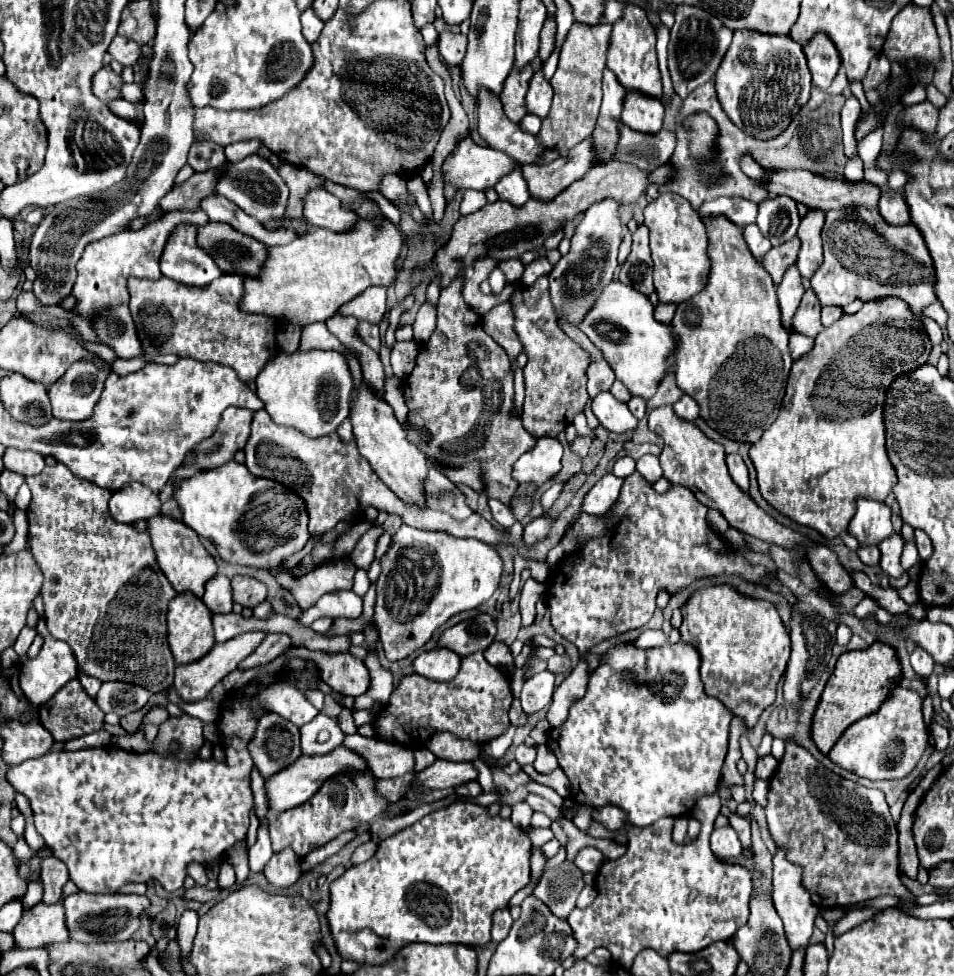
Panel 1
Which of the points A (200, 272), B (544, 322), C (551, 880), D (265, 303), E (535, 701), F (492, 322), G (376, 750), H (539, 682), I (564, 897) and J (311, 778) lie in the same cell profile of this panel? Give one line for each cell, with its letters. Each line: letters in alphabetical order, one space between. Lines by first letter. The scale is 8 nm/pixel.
A
B
C I
D
E H
F
G
J

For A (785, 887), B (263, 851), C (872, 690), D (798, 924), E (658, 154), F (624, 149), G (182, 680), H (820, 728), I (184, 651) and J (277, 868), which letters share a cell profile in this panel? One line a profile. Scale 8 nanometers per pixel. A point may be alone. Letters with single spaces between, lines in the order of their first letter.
A D
B
C H
E F
G
I
J

